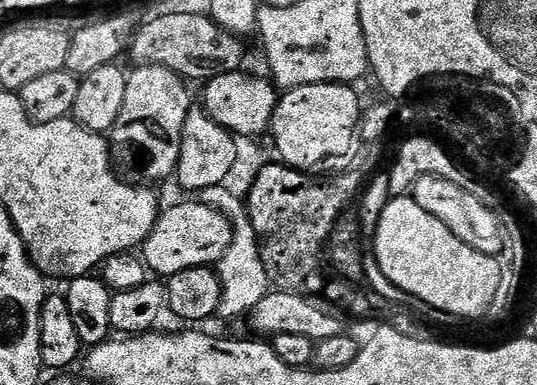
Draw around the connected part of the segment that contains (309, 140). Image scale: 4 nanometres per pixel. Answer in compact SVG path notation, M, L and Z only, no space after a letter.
M321 82L311 86L297 86L279 97L274 110L272 135L274 146L283 163L296 170L313 171L313 166L338 158L350 150L350 145L359 137L359 123L364 106L358 103L358 94L353 85L340 82Z

